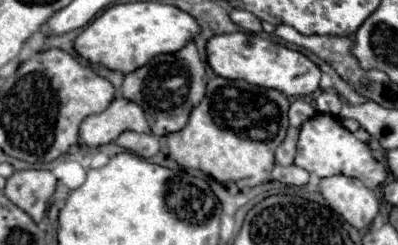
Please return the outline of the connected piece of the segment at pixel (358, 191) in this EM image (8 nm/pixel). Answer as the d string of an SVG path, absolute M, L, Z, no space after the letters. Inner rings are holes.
M330 176L318 182L320 194L328 206L340 214L350 226L368 228L378 214L378 198L360 180L348 176Z

